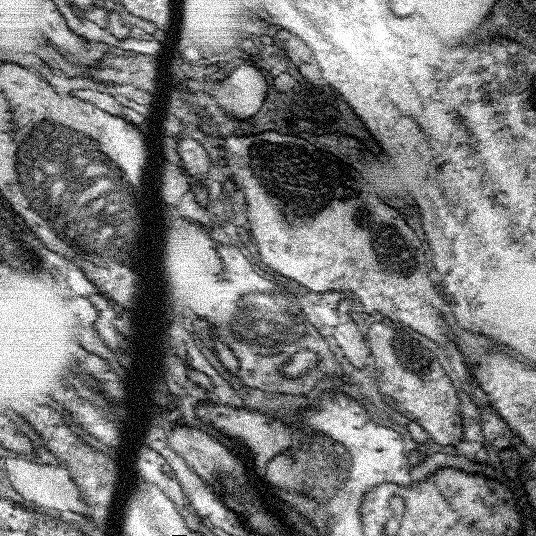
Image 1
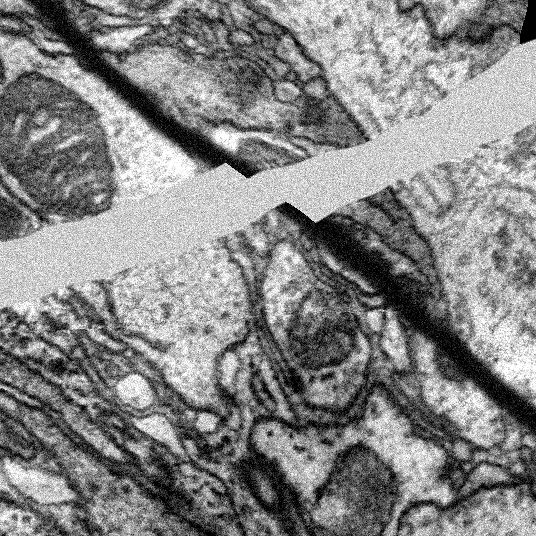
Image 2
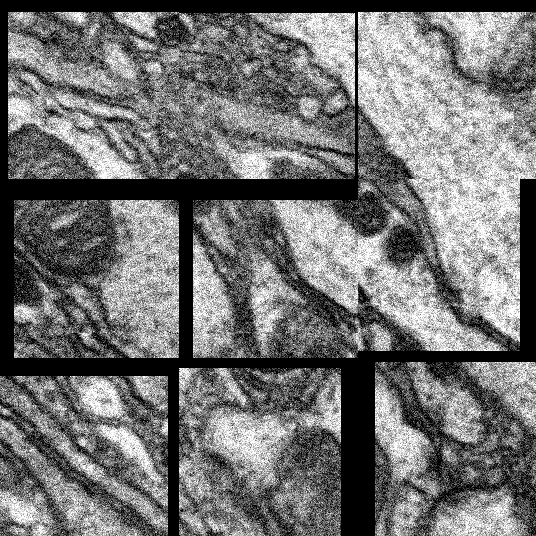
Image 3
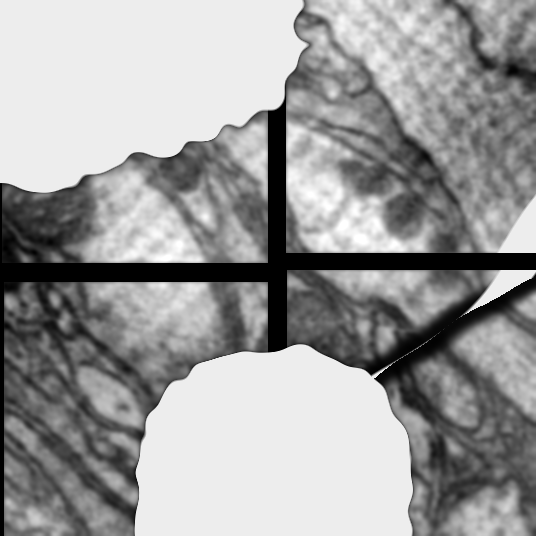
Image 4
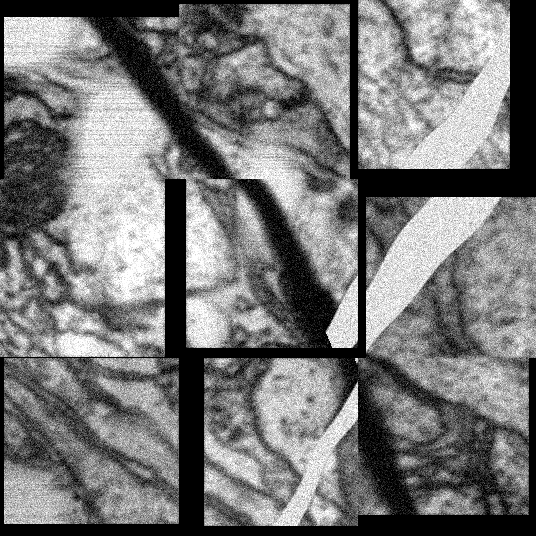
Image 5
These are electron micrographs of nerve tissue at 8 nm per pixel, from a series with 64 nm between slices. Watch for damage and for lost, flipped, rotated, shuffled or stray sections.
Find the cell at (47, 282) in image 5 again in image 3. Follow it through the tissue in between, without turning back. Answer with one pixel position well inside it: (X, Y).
(89, 337)

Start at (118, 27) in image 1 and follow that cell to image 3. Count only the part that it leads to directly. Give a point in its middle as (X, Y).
(116, 59)

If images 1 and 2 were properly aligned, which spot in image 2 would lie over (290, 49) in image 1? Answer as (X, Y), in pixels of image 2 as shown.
(299, 57)

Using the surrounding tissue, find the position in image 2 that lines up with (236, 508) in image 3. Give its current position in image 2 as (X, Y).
(273, 521)

